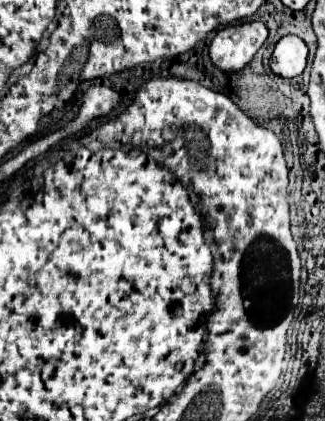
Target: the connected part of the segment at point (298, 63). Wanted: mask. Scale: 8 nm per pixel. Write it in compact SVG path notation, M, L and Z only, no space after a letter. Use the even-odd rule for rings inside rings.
M285 35L277 41L271 55L271 71L279 77L297 77L303 73L307 63L307 45L295 35Z

